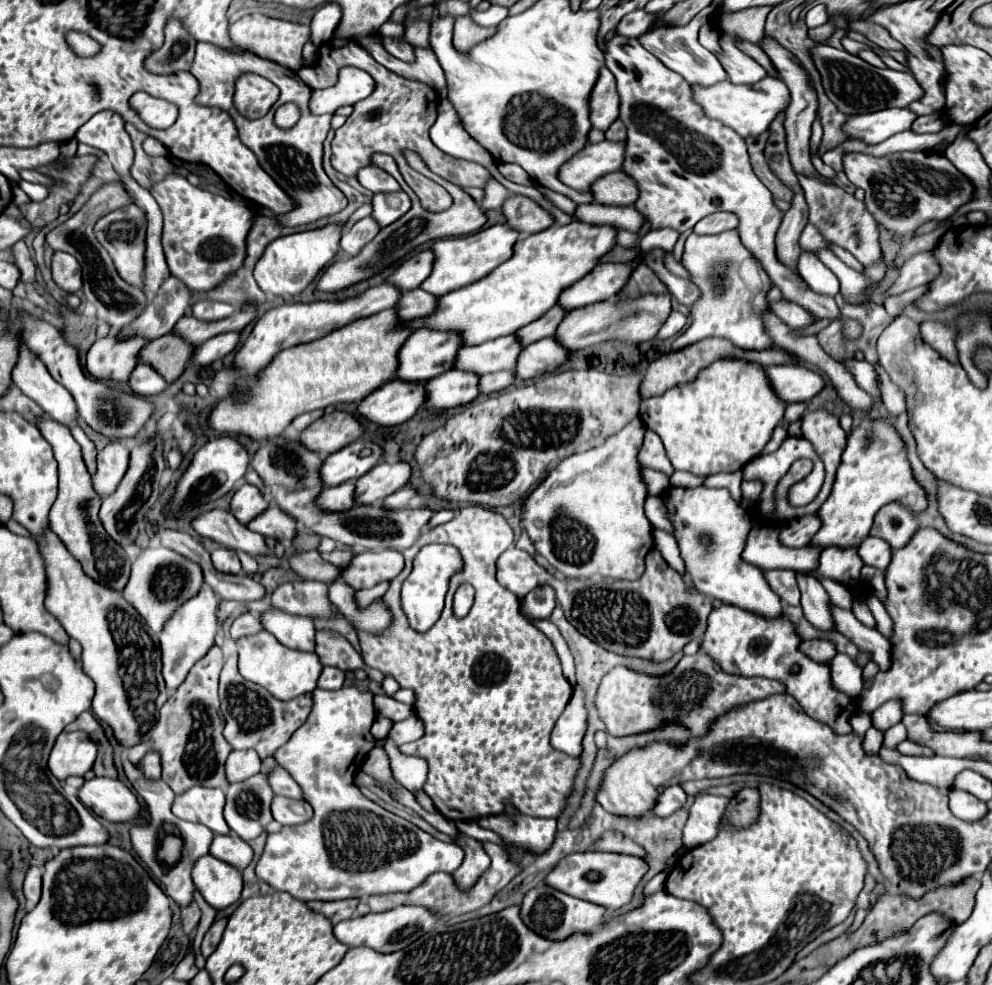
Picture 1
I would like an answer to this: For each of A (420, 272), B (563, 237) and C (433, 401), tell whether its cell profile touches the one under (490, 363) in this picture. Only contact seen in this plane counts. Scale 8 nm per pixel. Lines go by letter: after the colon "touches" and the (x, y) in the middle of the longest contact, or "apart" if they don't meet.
A: apart
B: touches (486, 341)
C: touches (466, 372)

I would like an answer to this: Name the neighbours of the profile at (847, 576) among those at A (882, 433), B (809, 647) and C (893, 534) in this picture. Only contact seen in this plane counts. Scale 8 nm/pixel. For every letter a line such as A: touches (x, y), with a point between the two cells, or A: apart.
A: touches (840, 547)
B: apart
C: apart

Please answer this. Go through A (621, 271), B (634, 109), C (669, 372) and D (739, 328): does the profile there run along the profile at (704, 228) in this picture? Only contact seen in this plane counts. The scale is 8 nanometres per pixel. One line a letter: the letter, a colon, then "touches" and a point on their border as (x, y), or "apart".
A: apart
B: touches (715, 212)
C: apart
D: touches (713, 234)

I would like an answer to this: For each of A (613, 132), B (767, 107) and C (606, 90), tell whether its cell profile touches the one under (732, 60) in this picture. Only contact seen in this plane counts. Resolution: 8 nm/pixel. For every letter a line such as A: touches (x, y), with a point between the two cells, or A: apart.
A: apart
B: touches (746, 84)
C: apart

